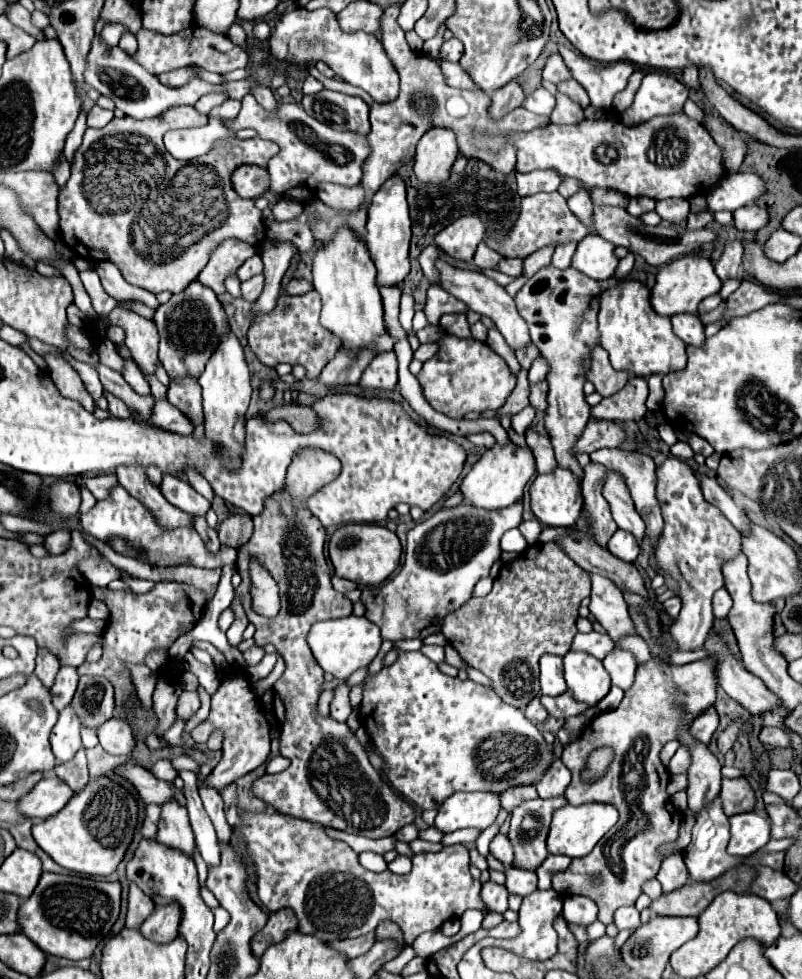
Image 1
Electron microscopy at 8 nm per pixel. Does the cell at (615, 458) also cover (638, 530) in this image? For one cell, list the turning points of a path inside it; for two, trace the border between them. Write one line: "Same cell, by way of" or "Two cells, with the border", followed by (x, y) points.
Two cells, with the border (609, 470), (612, 470), (614, 473), (619, 473), (624, 478), (625, 486), (628, 488), (628, 491), (630, 492), (636, 511), (644, 520), (645, 536)

